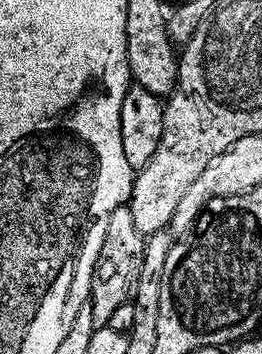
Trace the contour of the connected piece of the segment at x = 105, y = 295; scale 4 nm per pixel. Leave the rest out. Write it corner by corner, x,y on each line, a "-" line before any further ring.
127,204
114,208
110,212
110,224
106,224
106,236
102,240
102,252
98,252
96,267
92,273
92,292
90,295
90,316
93,327
107,326
110,316
121,304
132,300
132,295
138,288
138,276
142,276
142,256
144,255
145,235
138,232
134,226
134,216
130,216

